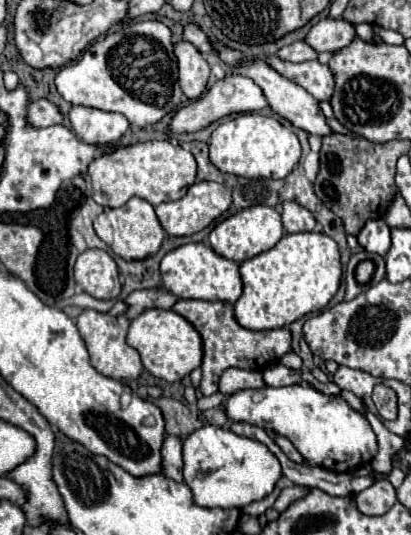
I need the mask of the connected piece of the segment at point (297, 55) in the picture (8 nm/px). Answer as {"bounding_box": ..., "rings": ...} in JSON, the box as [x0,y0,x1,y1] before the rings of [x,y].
{"bounding_box":[277,42,319,62],"rings":[[[293,42],[291,46],[285,46],[277,52],[279,58],[283,60],[291,60],[291,62],[305,62],[305,60],[317,60],[319,52],[311,50],[311,46],[307,46],[307,42]]]}

